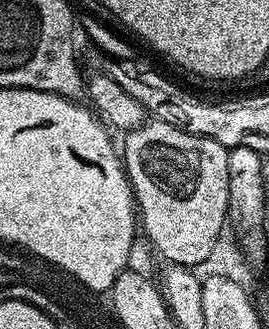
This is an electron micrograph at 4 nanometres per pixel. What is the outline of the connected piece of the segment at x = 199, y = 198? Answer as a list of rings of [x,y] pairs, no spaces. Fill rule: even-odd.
[[[154,118],[148,119],[143,127],[126,133],[122,140],[121,159],[135,194],[142,233],[144,230],[152,246],[167,259],[168,265],[181,264],[184,268],[194,269],[213,253],[213,246],[225,232],[223,223],[226,225],[229,220],[229,150],[221,146],[221,142],[213,142],[213,138],[177,130],[177,126],[169,126]]]

